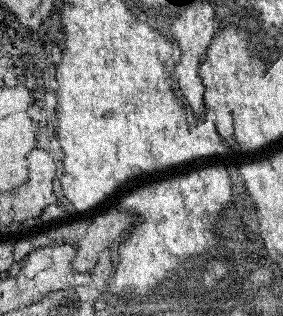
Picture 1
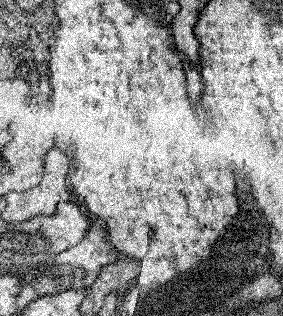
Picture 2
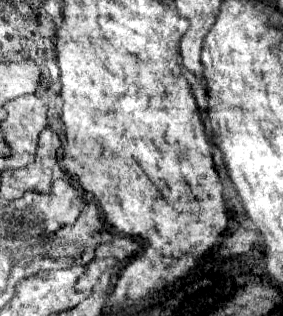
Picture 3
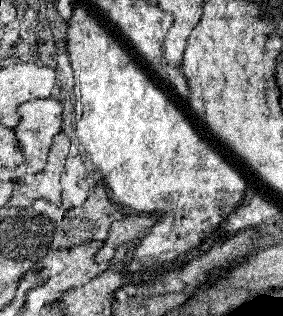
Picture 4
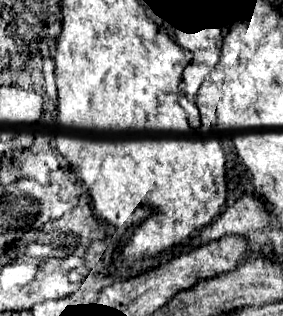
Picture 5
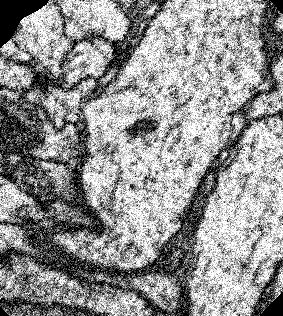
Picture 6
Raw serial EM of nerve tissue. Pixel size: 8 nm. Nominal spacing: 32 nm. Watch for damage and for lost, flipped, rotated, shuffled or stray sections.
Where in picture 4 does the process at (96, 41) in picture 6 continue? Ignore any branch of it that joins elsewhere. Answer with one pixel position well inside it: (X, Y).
(41, 119)

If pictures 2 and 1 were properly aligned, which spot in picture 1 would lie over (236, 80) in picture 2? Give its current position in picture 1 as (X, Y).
(264, 110)

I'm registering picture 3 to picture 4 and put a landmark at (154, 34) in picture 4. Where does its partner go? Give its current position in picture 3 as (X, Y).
(171, 33)

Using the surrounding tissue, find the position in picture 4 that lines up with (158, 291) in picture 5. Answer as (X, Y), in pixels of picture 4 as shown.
(180, 289)

